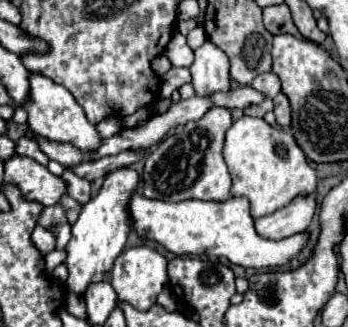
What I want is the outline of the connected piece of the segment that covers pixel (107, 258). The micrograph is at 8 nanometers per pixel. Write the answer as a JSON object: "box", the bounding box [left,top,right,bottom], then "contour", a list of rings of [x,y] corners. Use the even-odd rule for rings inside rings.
{"box":[64,167,142,295],"contour":[[[130,167],[116,169],[104,179],[100,193],[92,197],[86,205],[82,205],[78,221],[72,225],[72,237],[64,247],[66,249],[64,265],[68,267],[68,279],[66,279],[68,291],[82,295],[88,289],[88,285],[106,279],[114,259],[122,253],[126,245],[126,237],[130,233],[130,215],[126,207],[130,195],[136,193],[140,185],[142,185],[140,175],[134,169]]]}

